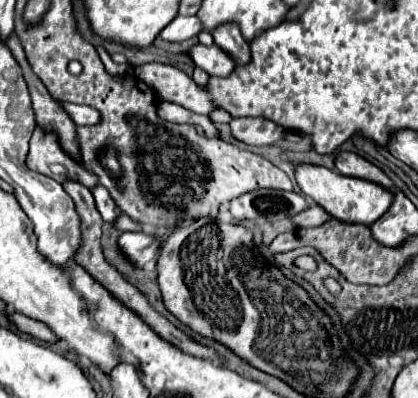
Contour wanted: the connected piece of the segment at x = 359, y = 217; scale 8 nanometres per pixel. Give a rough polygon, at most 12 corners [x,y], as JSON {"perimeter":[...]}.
{"perimeter":[[297,164],[301,192],[333,218],[373,224],[391,206],[381,184]]}

